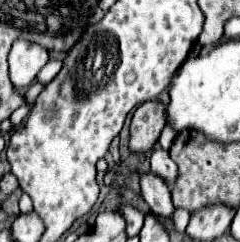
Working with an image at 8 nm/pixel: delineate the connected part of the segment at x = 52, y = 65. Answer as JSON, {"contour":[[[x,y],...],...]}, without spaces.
{"contour":[[[49,60],[49,64],[41,70],[41,74],[37,76],[37,80],[41,82],[41,84],[47,84],[47,82],[51,82],[55,76],[57,76],[57,72],[61,70],[61,60]]]}

